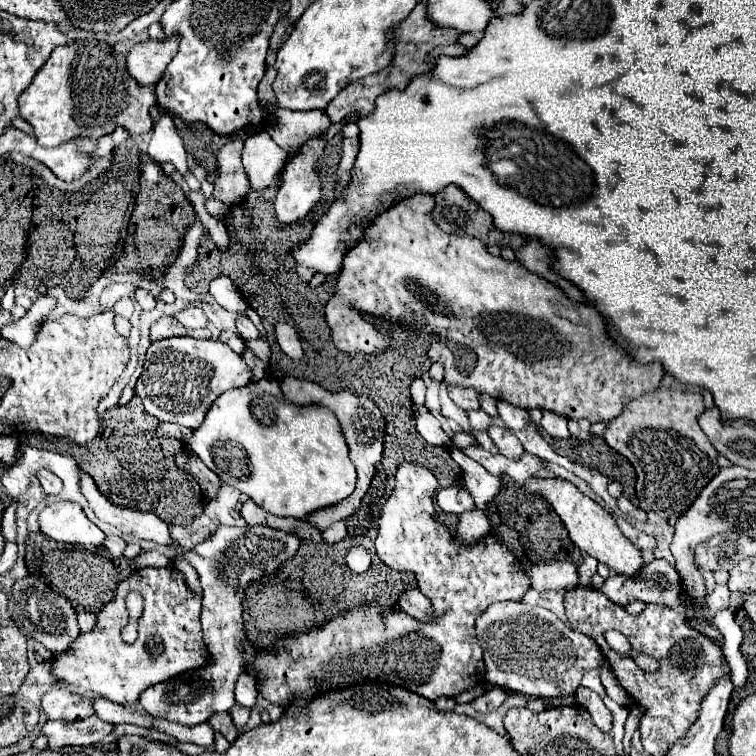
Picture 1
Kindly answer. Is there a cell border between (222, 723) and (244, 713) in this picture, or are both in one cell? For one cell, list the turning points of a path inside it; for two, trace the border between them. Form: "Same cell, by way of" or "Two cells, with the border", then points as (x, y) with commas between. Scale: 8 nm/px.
Two cells, with the border (228, 712), (232, 716), (232, 721), (234, 725), (236, 726), (238, 731), (241, 732)

